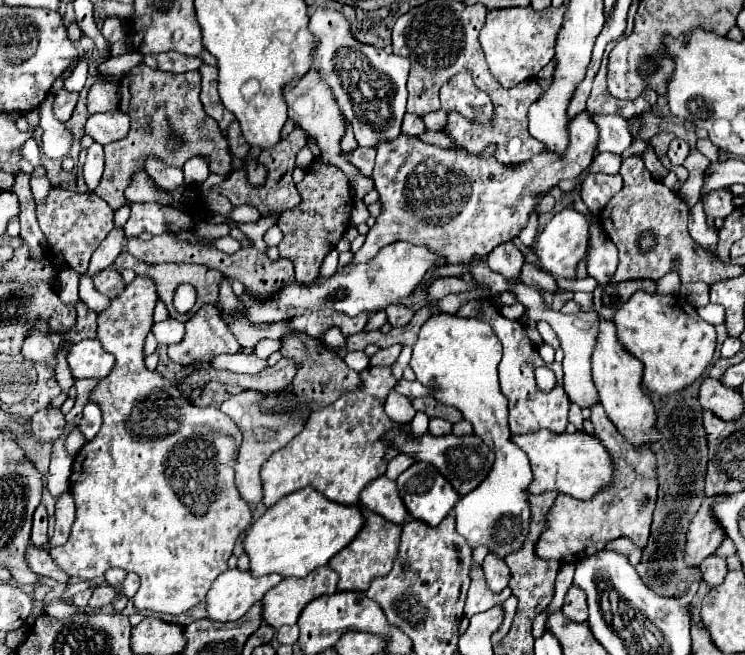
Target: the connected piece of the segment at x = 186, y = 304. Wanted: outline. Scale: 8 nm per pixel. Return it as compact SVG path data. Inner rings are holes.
M190 284L180 285L174 294L173 304L181 314L188 313L196 301L196 291Z

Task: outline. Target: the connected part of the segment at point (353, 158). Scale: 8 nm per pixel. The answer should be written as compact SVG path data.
M356 148L354 154L342 154L348 162L352 162L360 174L364 174L366 178L372 178L372 168L374 168L374 156L376 150L374 148Z

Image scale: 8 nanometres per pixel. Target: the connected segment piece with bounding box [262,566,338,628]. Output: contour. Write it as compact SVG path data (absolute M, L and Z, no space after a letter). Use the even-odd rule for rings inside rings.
M328 566L308 574L308 578L284 578L262 598L262 620L272 628L296 624L308 602L336 592L336 582L338 574Z

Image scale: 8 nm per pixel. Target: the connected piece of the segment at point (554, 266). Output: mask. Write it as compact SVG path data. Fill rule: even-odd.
M564 208L560 214L556 214L548 222L548 226L538 236L538 242L536 242L536 246L532 250L540 258L540 264L538 264L540 270L550 272L550 274L558 274L558 276L562 276L566 280L574 280L576 264L580 262L580 258L588 250L588 218L582 216L580 212L576 212L574 208Z

